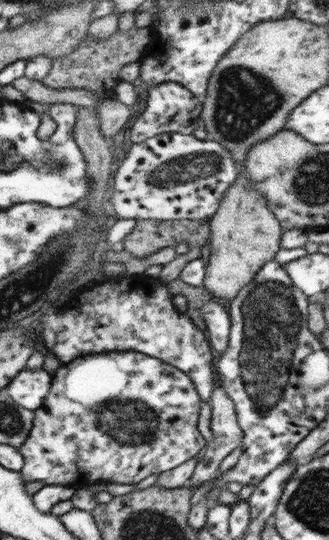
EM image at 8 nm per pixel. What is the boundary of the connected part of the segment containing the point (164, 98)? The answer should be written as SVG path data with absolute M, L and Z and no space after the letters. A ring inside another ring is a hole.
M160 82L147 89L146 106L140 118L132 123L128 132L129 139L133 144L142 143L149 137L160 133L180 133L190 135L194 129L200 126L198 115L201 112L202 99L193 96L190 91L182 87L178 82Z

